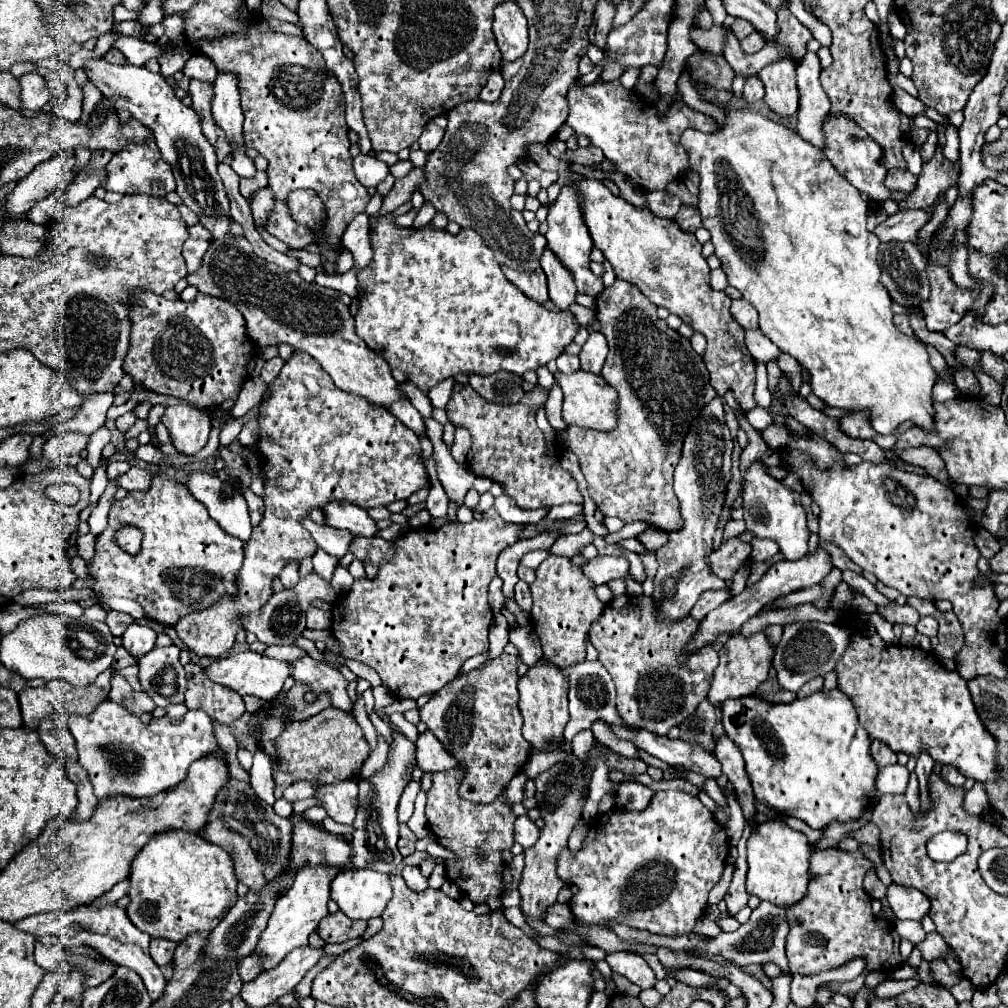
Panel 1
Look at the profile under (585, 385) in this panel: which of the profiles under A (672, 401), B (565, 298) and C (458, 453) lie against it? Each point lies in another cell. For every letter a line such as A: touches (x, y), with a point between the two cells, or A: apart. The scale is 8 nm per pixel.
A: touches (616, 410)
B: apart
C: apart

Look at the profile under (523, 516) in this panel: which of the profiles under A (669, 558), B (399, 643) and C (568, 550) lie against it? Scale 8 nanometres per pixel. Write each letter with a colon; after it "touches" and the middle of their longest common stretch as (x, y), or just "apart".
A: apart
B: touches (503, 519)
C: apart

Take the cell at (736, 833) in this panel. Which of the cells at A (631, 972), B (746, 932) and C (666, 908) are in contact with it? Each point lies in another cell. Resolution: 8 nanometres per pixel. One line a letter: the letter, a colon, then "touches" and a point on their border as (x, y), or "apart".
A: apart
B: apart
C: touches (727, 835)

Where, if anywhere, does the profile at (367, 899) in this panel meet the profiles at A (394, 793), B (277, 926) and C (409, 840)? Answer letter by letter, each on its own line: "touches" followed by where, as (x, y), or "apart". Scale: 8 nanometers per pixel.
A: touches (373, 870)
B: touches (331, 883)
C: apart

